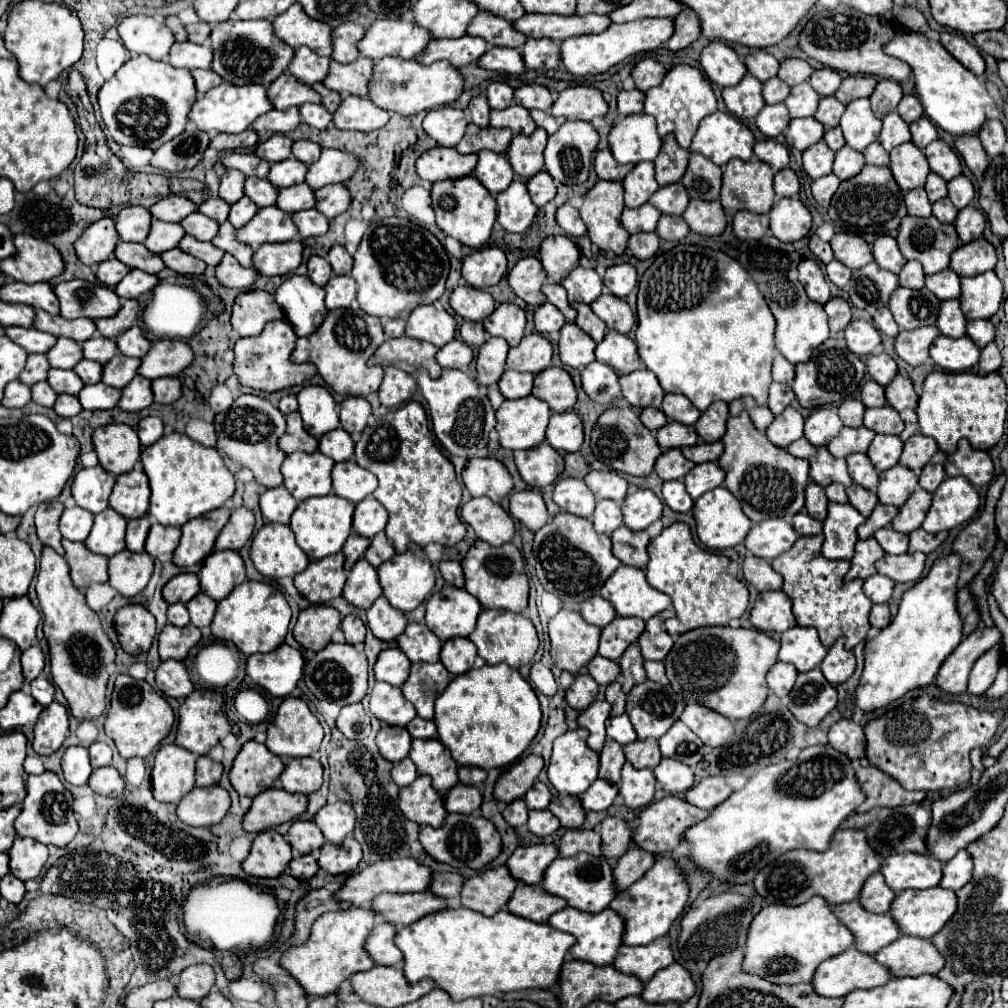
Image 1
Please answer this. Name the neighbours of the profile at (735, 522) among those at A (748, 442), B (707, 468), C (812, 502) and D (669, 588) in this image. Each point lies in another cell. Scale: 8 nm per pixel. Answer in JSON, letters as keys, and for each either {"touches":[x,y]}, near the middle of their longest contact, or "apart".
{"A":{"touches":[739,502]},"B":{"touches":[708,490]},"C":"apart","D":{"touches":[706,547]}}

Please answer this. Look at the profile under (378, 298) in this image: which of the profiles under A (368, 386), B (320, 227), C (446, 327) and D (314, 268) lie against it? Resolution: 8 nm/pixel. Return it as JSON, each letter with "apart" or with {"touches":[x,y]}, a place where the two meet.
{"A":{"touches":[365,311]},"B":"apart","C":{"touches":[420,305]},"D":"apart"}

